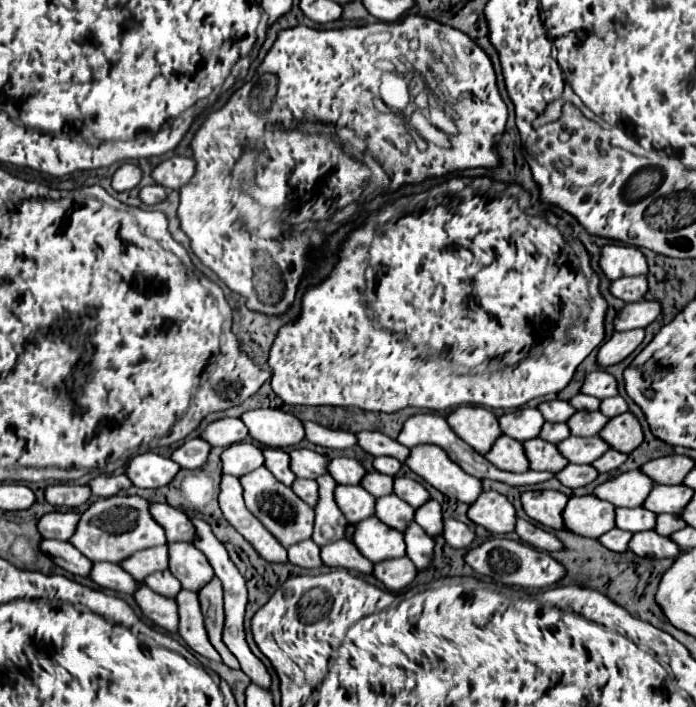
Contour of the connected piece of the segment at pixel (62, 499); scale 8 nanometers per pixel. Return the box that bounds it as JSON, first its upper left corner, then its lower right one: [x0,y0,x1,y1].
[45,484,91,508]

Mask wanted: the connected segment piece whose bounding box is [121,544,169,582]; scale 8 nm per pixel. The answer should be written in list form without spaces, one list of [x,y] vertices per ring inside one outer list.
[[[155,546],[141,552],[135,552],[129,560],[121,562],[121,568],[125,568],[131,576],[135,576],[139,582],[143,582],[153,572],[163,572],[169,568],[169,546]]]

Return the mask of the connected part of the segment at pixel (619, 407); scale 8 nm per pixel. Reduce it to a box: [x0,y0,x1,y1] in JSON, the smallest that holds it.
[599,396,627,418]

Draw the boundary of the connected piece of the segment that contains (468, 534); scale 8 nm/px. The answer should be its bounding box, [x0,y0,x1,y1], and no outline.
[443,518,475,548]

